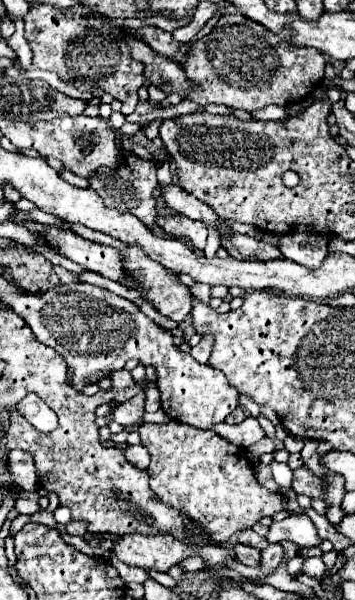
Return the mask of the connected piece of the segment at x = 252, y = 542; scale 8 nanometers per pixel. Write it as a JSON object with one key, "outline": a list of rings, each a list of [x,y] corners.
{"outline":[[[245,528],[245,530],[237,532],[235,540],[237,540],[237,542],[241,542],[241,544],[247,544],[247,546],[259,548],[259,550],[263,550],[263,548],[269,544],[269,542],[267,542],[263,536],[259,536],[253,528]]]}

